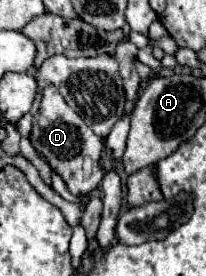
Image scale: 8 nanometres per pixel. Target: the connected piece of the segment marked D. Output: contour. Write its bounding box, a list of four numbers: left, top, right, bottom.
[29,85,103,197]

